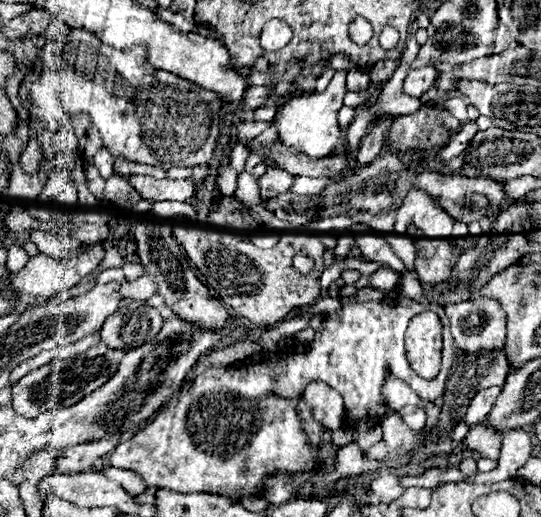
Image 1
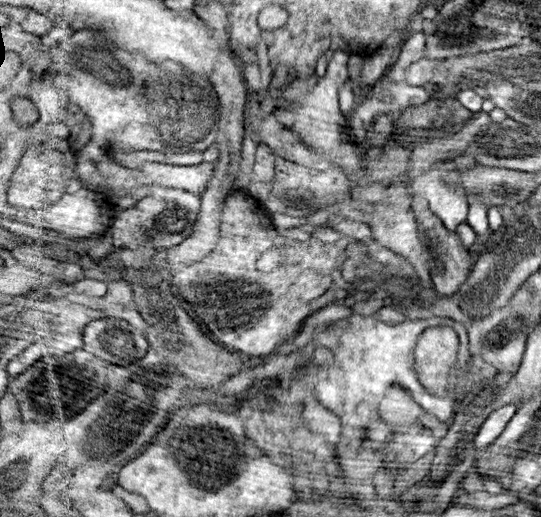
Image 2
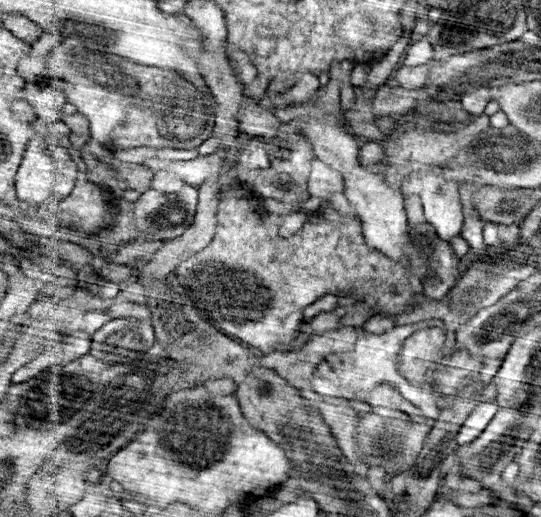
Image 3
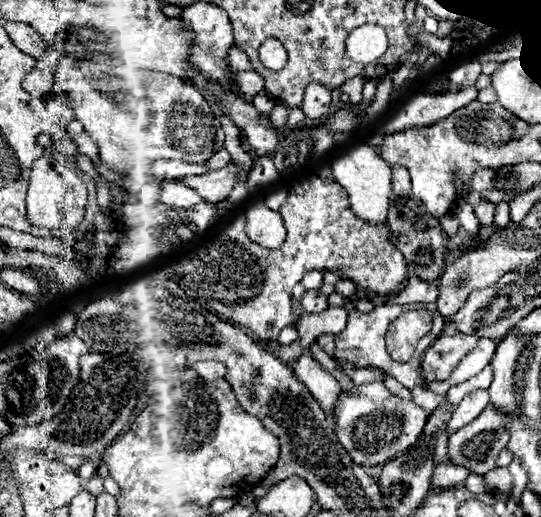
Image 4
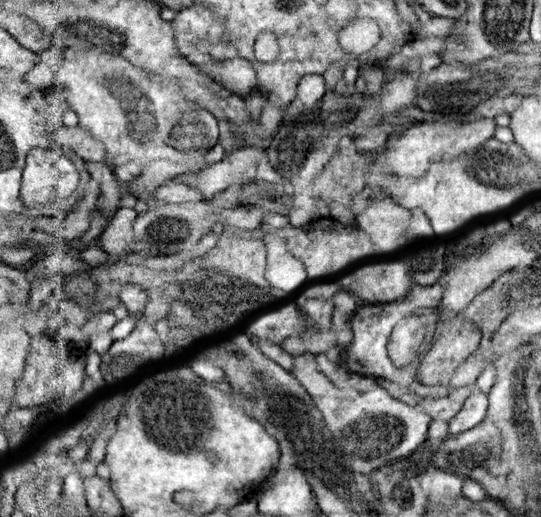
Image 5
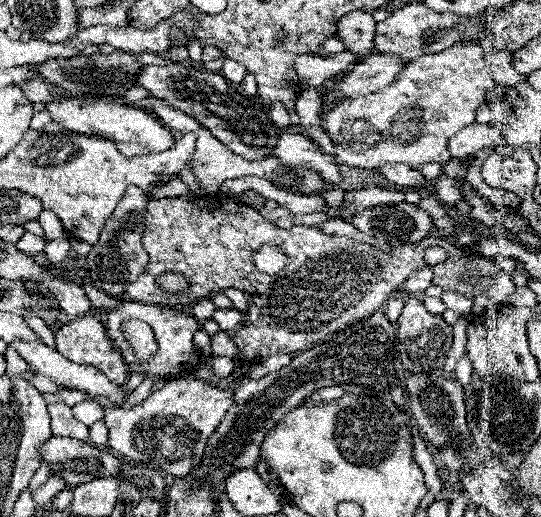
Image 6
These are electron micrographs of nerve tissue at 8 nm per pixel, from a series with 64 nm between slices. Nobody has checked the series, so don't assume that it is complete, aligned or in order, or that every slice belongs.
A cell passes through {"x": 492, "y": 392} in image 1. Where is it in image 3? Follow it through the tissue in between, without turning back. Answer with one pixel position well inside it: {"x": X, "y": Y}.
{"x": 477, "y": 422}

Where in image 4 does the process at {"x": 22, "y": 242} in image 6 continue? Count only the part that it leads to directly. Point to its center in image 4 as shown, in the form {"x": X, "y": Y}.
{"x": 503, "y": 219}

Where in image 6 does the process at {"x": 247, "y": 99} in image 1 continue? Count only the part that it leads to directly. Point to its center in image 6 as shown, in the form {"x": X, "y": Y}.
{"x": 311, "y": 70}

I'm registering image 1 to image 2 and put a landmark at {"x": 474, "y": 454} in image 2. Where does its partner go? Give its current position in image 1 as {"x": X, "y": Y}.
{"x": 463, "y": 431}

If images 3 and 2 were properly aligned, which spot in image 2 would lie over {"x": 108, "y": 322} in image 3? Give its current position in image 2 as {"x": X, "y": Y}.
{"x": 97, "y": 319}

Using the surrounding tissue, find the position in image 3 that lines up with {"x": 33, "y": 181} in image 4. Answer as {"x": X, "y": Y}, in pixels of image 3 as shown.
{"x": 24, "y": 160}

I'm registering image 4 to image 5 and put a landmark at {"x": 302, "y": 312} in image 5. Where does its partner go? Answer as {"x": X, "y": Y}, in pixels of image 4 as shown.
{"x": 298, "y": 303}

